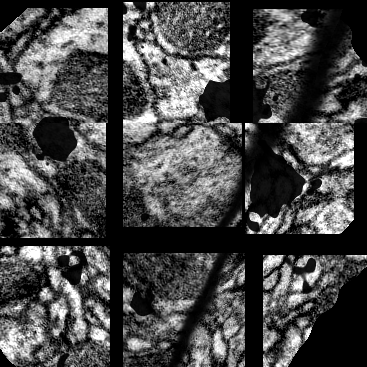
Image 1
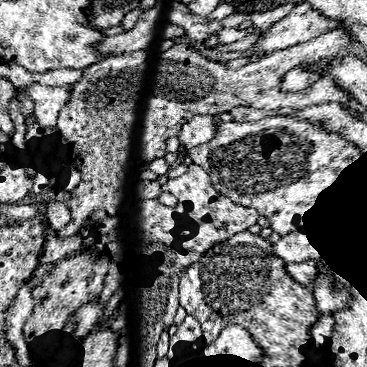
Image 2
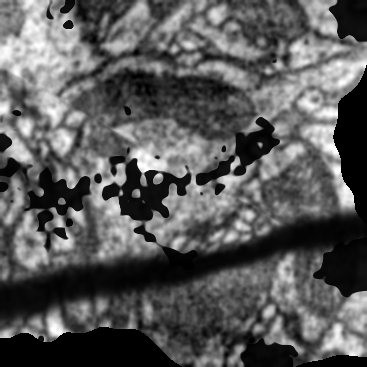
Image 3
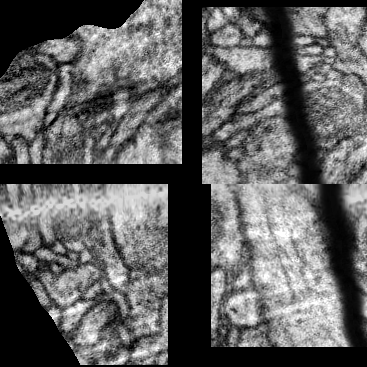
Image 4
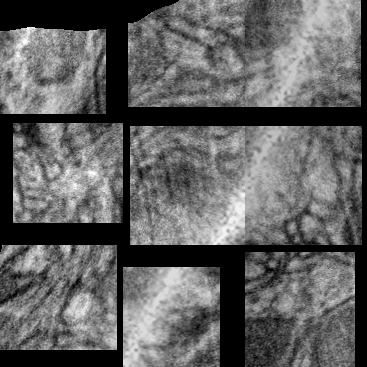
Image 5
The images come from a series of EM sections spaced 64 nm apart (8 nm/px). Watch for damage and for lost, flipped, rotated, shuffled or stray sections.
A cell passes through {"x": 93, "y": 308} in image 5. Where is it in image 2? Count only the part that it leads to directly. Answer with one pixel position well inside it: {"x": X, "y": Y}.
{"x": 57, "y": 213}

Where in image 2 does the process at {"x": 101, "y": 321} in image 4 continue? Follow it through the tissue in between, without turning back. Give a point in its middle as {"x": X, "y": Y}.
{"x": 14, "y": 185}

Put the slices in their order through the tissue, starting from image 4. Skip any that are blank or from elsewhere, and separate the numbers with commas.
4, 5, 1, 2, 3

